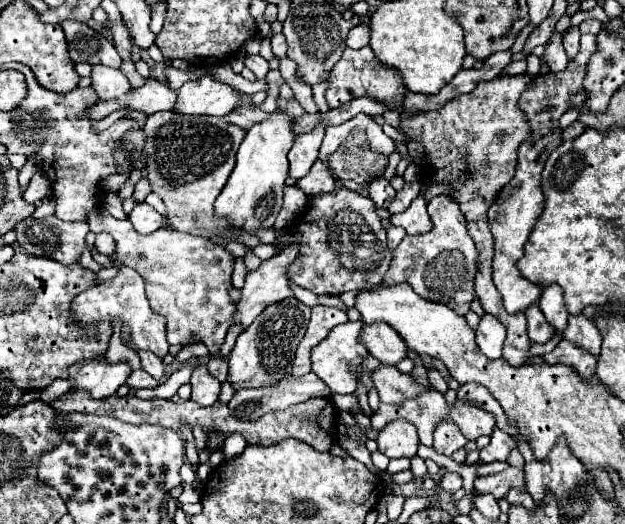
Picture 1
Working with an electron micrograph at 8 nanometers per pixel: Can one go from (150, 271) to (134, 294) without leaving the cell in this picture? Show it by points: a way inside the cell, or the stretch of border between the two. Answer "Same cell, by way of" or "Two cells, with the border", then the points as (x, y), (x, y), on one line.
Two cells, with the border (124, 266), (133, 268), (143, 277), (145, 293), (151, 309), (164, 315), (164, 318), (167, 320), (166, 334), (170, 345)

